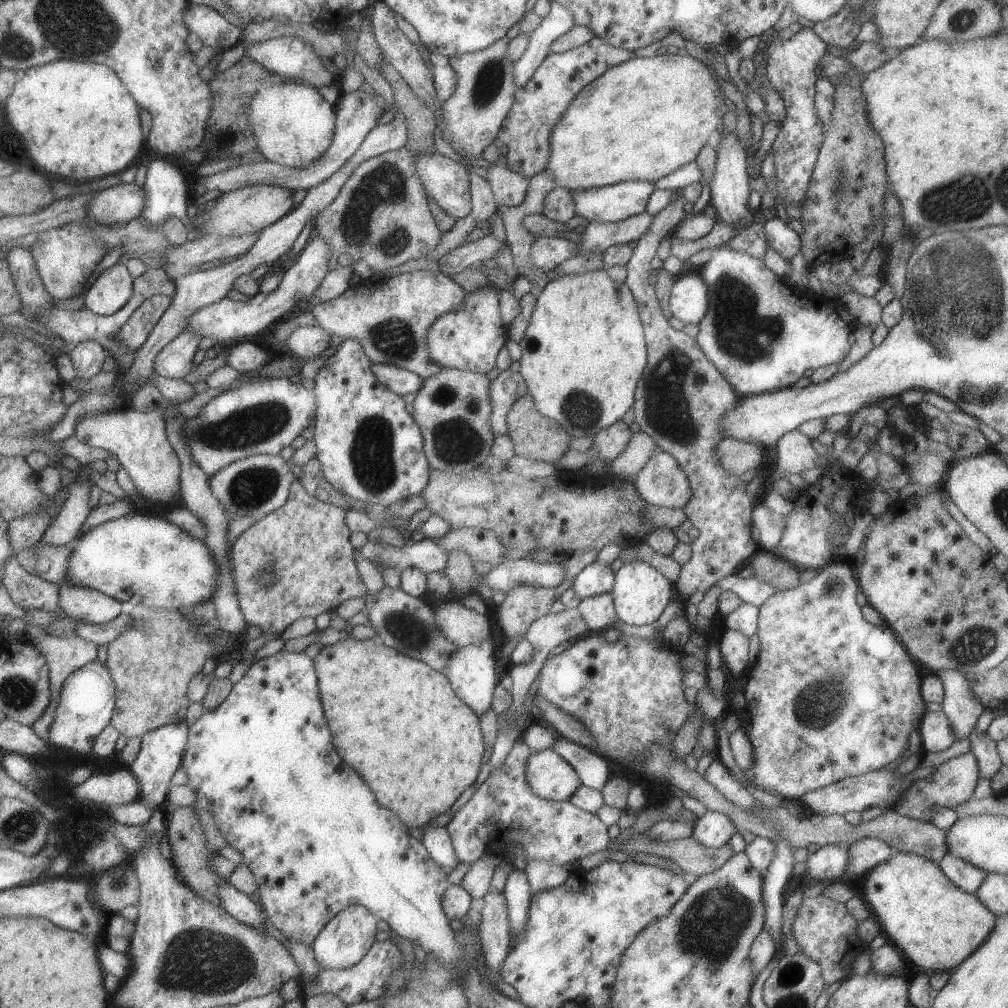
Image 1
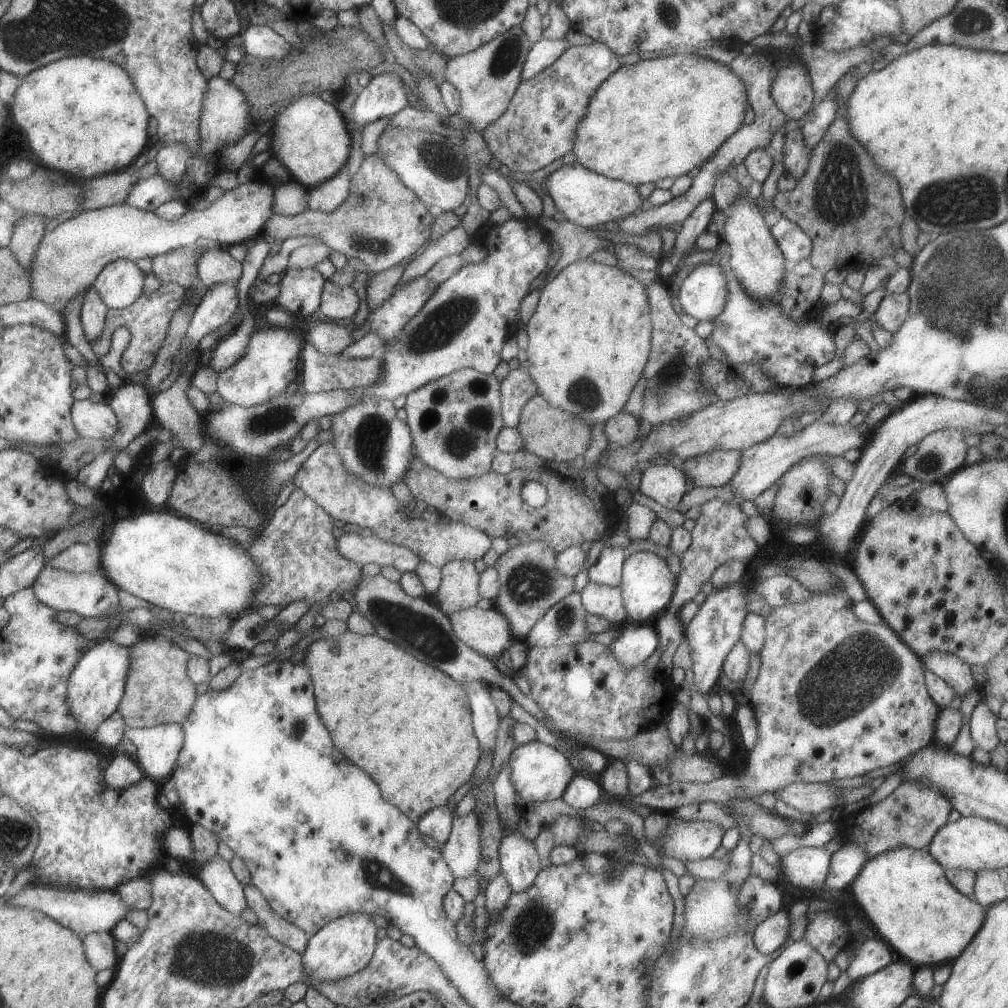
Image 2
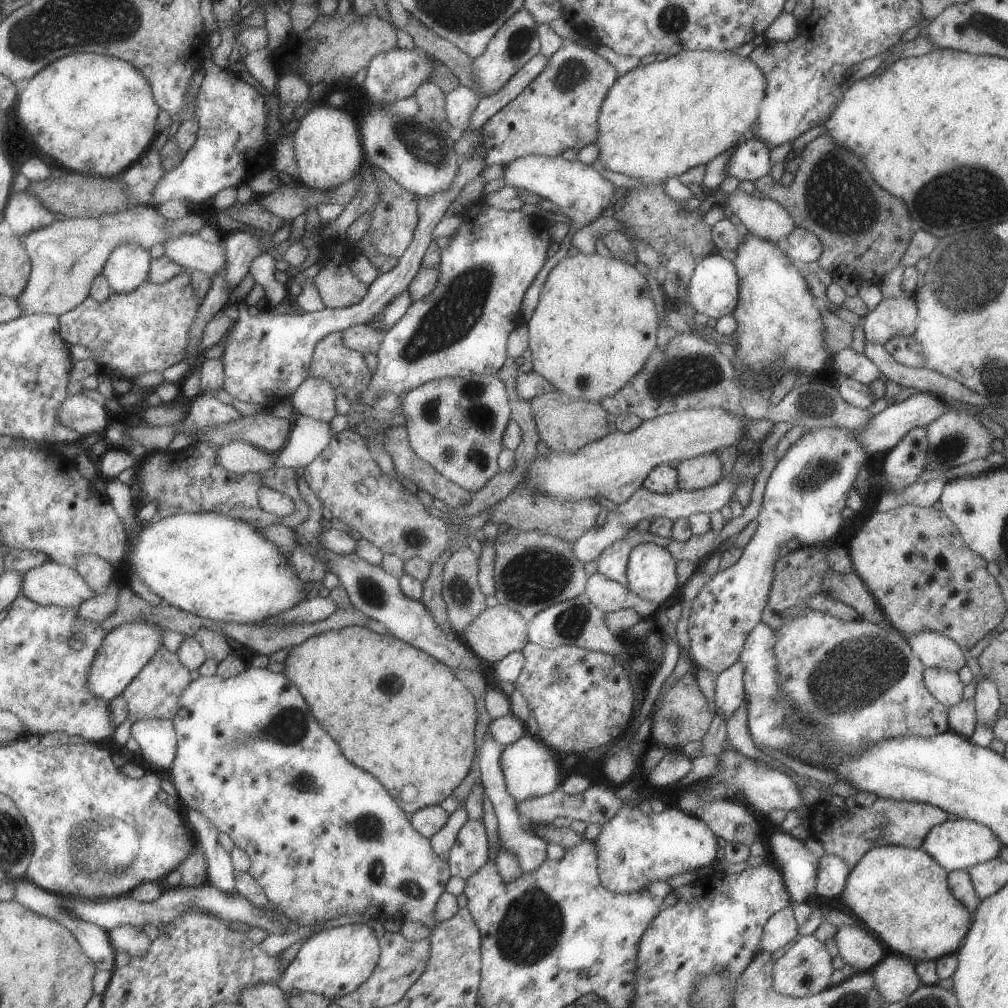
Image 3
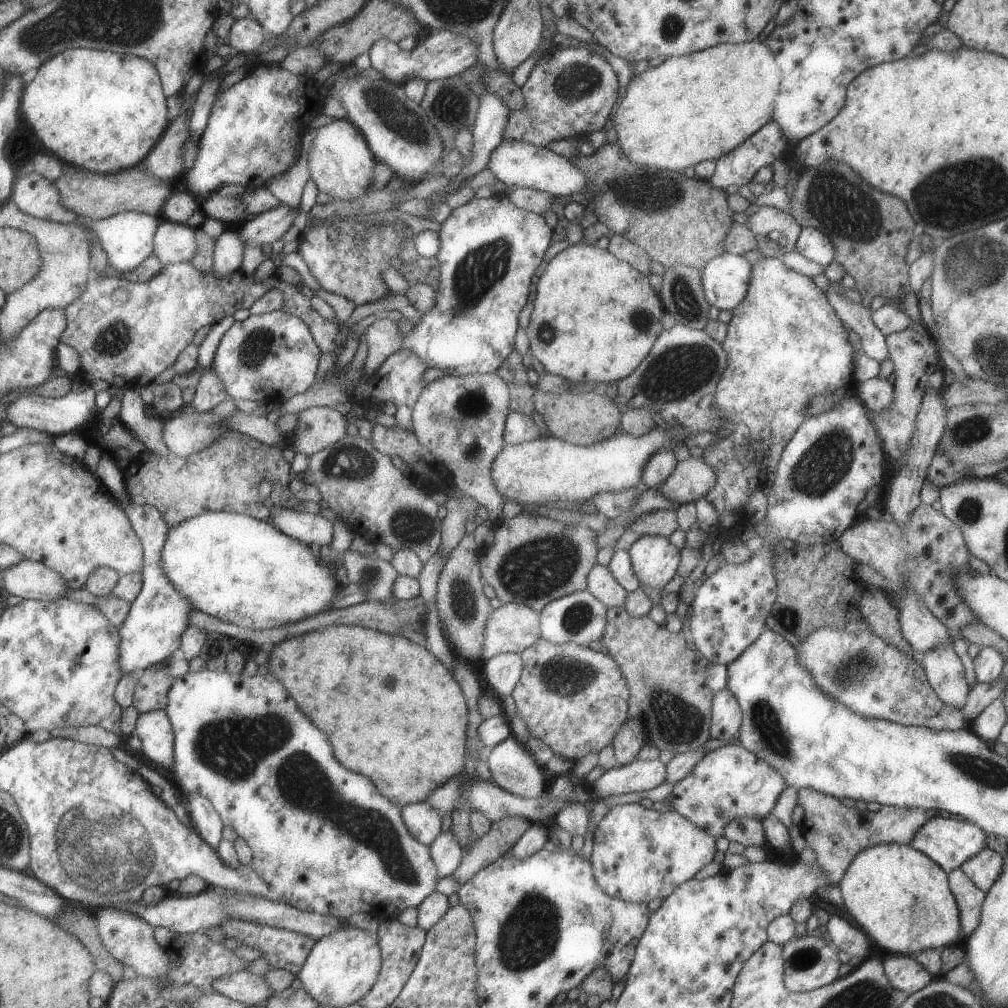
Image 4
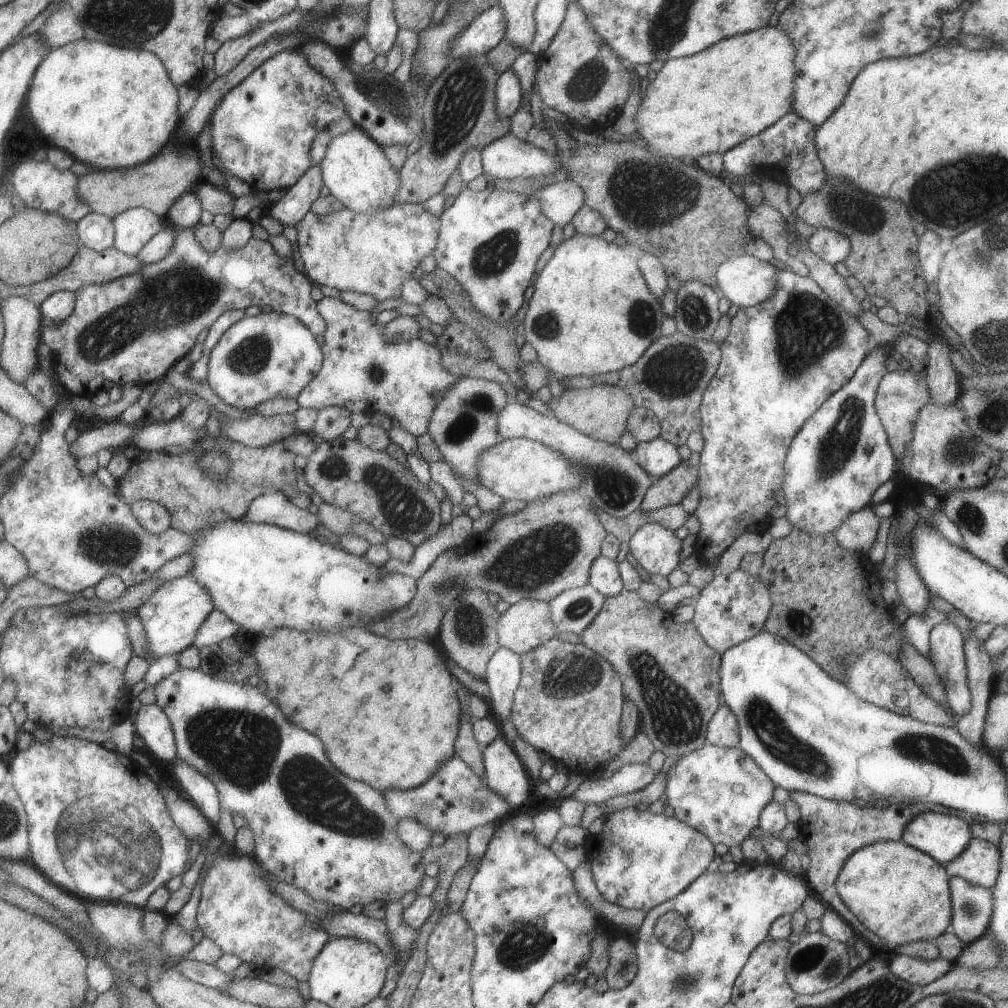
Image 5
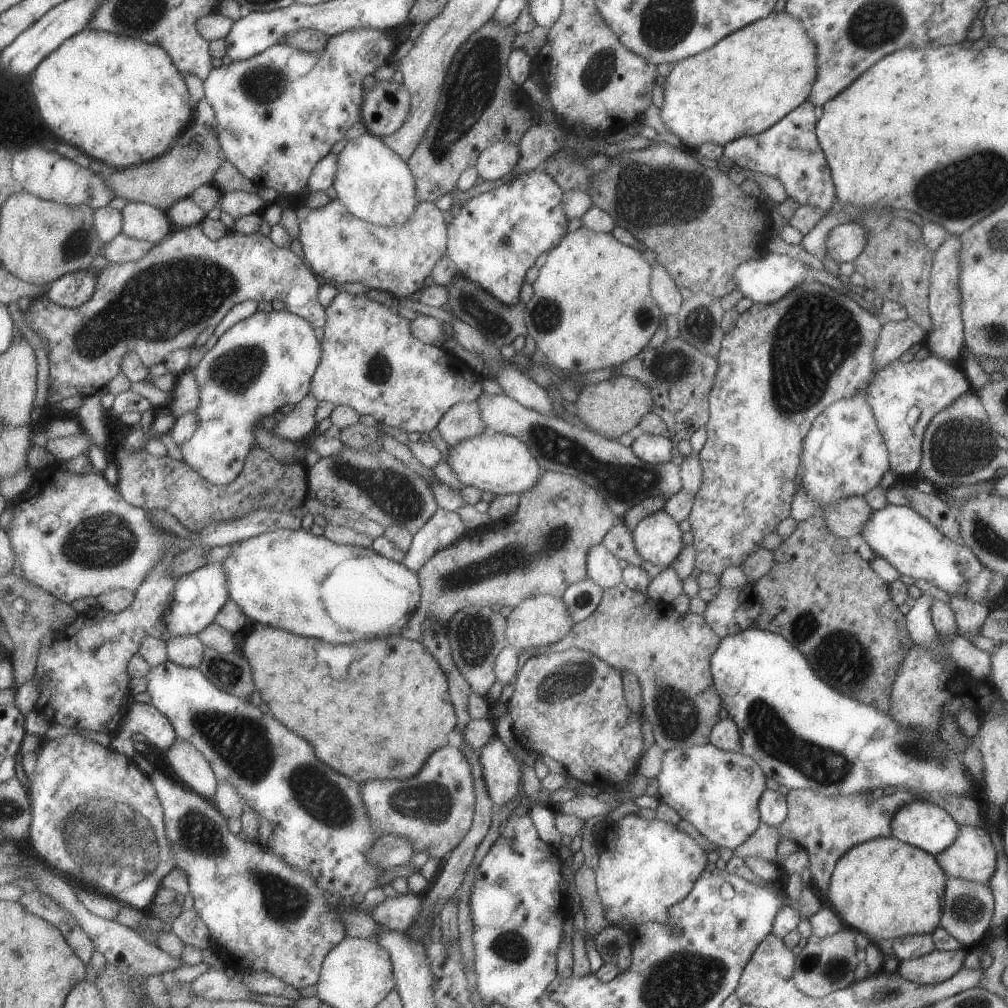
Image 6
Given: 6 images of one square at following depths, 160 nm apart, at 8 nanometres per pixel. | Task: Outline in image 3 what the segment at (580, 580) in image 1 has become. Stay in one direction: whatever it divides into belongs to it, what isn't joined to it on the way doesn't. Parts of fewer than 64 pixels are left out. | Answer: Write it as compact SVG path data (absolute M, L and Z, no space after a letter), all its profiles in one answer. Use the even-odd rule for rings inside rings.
M625 540L615 541L605 547L605 550L594 560L597 563L597 572L618 582L621 586L627 586L626 566L631 549L632 545Z

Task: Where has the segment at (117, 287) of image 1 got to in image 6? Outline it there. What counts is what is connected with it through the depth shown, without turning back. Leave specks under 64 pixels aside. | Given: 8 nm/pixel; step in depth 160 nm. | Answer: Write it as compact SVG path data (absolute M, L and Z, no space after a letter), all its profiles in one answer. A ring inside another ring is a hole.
M129 201L120 210L122 214L121 233L129 238L157 244L171 230L171 221L166 211L147 203Z

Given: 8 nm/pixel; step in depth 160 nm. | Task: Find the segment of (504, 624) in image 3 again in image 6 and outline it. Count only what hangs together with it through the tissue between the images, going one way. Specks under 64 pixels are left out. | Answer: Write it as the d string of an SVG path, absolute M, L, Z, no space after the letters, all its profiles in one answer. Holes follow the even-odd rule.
M537 595L526 598L511 608L506 617L507 644L516 651L541 648L560 641L574 625L562 598L551 595Z

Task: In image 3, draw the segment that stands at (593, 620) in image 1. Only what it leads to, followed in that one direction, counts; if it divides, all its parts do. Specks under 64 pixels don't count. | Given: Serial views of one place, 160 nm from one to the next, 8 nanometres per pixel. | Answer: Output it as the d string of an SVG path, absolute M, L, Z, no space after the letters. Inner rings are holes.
M599 572L590 574L586 578L583 593L598 608L600 614L633 609L646 619L652 618L655 610L658 609L658 604L634 595L627 586L621 586Z

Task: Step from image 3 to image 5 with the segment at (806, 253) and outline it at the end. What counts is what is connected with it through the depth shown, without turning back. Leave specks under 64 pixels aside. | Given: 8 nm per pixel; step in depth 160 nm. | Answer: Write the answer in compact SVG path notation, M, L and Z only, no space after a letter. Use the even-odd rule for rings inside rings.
M817 229L807 239L807 248L830 265L843 263L850 251L850 240L831 229Z

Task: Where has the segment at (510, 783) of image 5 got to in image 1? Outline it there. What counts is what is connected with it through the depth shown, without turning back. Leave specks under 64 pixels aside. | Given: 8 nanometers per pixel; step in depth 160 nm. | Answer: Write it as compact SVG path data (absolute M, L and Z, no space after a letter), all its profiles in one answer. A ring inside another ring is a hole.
M550 748L533 751L524 760L524 777L535 796L553 802L568 800L580 785L573 768Z

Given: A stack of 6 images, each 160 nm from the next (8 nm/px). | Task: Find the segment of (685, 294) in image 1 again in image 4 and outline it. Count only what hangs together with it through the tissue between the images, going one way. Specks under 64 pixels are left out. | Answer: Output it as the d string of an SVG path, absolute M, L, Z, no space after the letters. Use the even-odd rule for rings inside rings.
M723 253L713 257L700 272L704 297L710 306L732 310L744 298L752 264L743 255Z

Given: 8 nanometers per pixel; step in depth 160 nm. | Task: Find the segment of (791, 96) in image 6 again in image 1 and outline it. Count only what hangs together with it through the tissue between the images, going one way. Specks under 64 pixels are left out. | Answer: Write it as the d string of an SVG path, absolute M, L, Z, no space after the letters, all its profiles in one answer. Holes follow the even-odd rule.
M678 52L676 55L653 55L652 57L631 58L621 64L608 68L601 76L586 84L571 101L567 110L556 122L550 134L550 155L546 168L556 181L558 186L566 188L569 192L589 187L602 187L621 181L649 181L655 183L662 176L671 174L676 168L693 162L702 147L711 142L721 128L722 115L726 110L721 99L721 90L711 75L710 68L700 60Z

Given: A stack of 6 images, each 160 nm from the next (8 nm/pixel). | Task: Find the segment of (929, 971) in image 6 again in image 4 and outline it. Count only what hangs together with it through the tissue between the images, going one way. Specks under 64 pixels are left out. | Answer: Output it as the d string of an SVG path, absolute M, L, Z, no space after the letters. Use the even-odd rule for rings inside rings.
M909 954L887 956L882 965L885 976L893 988L908 995L921 990L933 979L932 974Z

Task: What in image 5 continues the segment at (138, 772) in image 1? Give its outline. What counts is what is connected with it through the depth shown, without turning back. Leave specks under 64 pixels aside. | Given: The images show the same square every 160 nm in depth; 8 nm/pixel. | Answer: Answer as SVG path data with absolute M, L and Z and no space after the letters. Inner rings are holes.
M155 703L152 705L141 705L135 712L135 718L133 718L134 729L141 740L144 742L144 747L149 748L149 752L155 756L155 758L161 758L165 762L172 762L176 758L176 744L174 734L167 716Z

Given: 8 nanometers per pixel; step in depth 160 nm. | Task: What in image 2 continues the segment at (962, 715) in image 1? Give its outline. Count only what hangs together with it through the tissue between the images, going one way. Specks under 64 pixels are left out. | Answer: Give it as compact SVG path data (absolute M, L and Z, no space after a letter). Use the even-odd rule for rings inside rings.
M930 650L921 658L927 670L939 675L949 686L952 686L955 697L966 695L974 686L974 678L970 666L957 655L938 650Z

